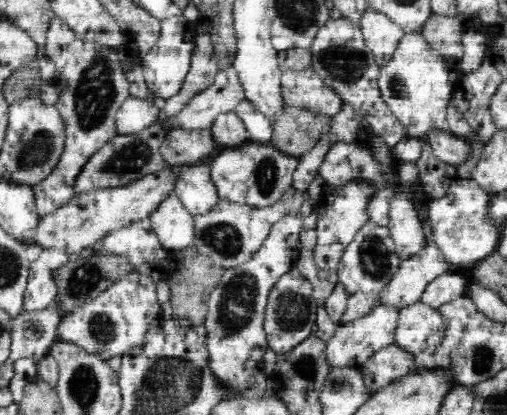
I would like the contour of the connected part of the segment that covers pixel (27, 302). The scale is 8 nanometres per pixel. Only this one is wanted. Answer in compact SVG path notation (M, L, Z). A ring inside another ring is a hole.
M43 248L33 263L29 263L29 277L24 291L22 311L41 311L54 303L56 288L53 271L71 259L63 249Z

